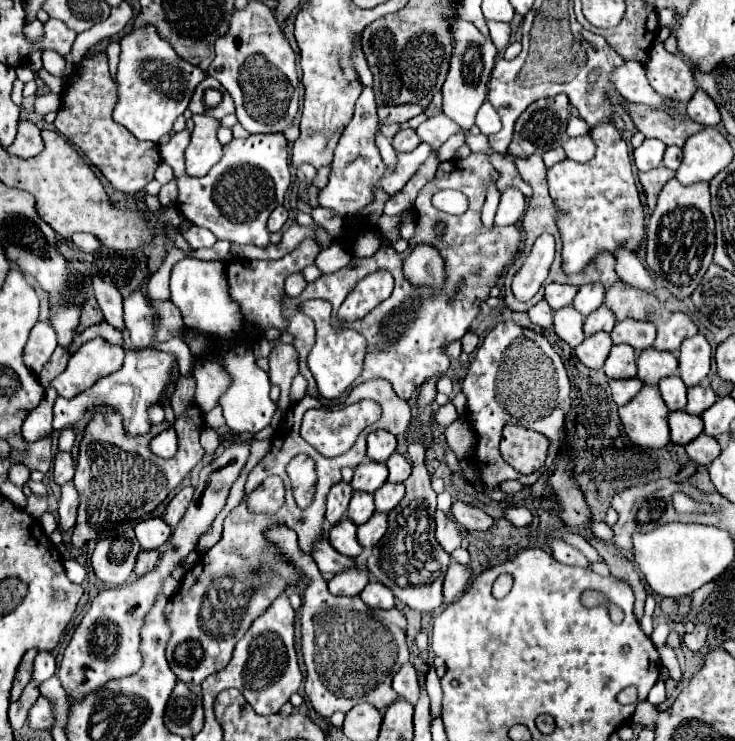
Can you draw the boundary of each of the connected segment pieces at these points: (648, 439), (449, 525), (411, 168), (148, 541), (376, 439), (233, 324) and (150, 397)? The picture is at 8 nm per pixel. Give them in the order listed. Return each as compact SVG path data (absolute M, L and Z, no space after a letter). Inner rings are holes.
M644 386L628 406L618 408L620 420L632 444L652 450L664 448L670 442L668 430L668 408L660 400L660 392L652 386Z
M440 510L436 512L434 520L436 520L436 540L438 540L438 544L450 554L450 552L456 550L456 548L460 546L460 542L462 542L460 528L458 528L458 524L456 524L450 516L446 516L446 514L440 512Z
M364 86L364 92L360 94L360 100L356 102L356 112L352 122L348 124L350 128L344 128L336 152L334 152L334 162L332 162L332 174L330 174L330 182L326 188L320 190L318 194L318 202L324 208L334 210L336 214L340 214L344 218L344 234L340 238L340 242L344 242L346 246L354 242L354 238L358 238L360 234L366 232L366 226L362 226L362 222L358 220L358 212L360 208L364 208L368 202L372 202L372 186L382 186L384 192L388 194L396 194L404 188L404 184L412 178L412 174L418 170L418 166L432 156L434 148L426 142L422 142L416 150L412 150L410 154L398 154L398 164L394 168L394 172L388 172L384 168L384 162L380 158L378 146L376 146L376 134L380 130L380 120L376 114L376 102L374 102L374 92L372 88Z
M148 518L134 526L136 538L142 546L142 550L156 550L170 538L172 530L162 518Z
M384 430L368 434L368 458L374 462L386 462L396 450L396 436Z
M182 258L174 264L170 276L172 302L180 310L186 326L200 328L214 336L236 336L240 332L240 306L230 300L228 280L222 262L204 262L198 258Z
M128 350L122 368L116 370L112 376L100 378L92 388L88 388L86 392L78 394L74 398L58 396L58 400L54 404L54 430L62 432L64 428L70 428L76 422L80 422L88 410L108 406L122 416L128 436L140 436L140 434L150 432L152 422L148 418L148 408L152 404L160 404L160 400L166 396L166 390L172 384L174 362L176 362L176 356L168 354L168 352Z

